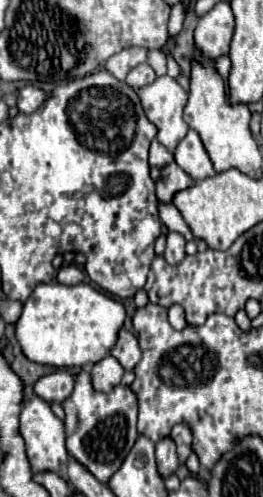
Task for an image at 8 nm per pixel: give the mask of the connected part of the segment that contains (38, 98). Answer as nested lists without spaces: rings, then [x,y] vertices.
[[[28,85],[28,87],[24,87],[24,89],[20,91],[18,109],[20,109],[22,113],[32,113],[32,111],[36,111],[36,109],[46,101],[46,97],[48,97],[48,95],[46,95],[42,89]]]

